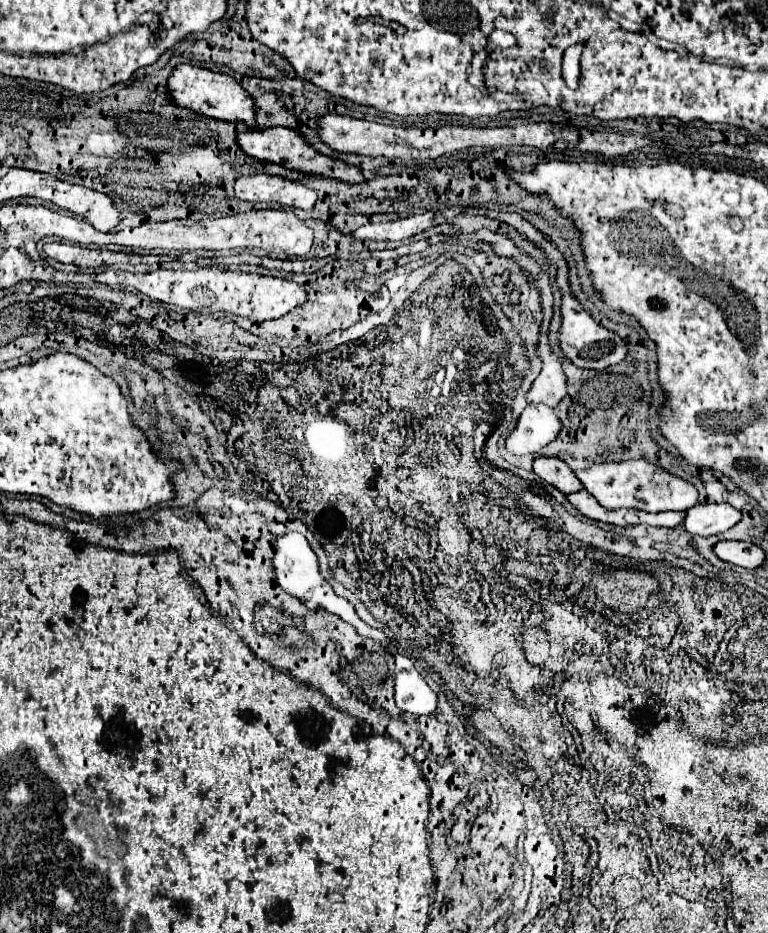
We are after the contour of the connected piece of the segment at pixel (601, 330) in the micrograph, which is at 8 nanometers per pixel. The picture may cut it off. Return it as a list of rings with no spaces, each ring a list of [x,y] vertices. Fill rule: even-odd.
[[[487,211],[489,217],[493,219],[499,219],[499,221],[505,221],[513,227],[519,229],[521,235],[525,235],[529,241],[535,241],[555,263],[557,263],[557,283],[559,283],[559,289],[563,293],[563,305],[561,305],[561,315],[563,315],[563,325],[561,325],[561,349],[565,351],[565,355],[577,365],[577,367],[583,367],[583,369],[607,369],[609,365],[617,365],[621,363],[625,357],[627,357],[627,351],[629,351],[629,341],[617,337],[613,331],[605,329],[603,325],[599,325],[591,313],[587,313],[581,305],[581,301],[573,295],[571,287],[569,287],[569,267],[567,267],[567,259],[563,257],[563,253],[557,249],[557,245],[547,237],[543,235],[537,227],[533,227],[527,219],[523,219],[519,213],[513,213],[513,211],[505,211],[505,213],[499,213],[499,211]]]

